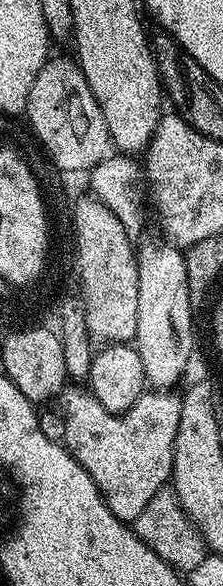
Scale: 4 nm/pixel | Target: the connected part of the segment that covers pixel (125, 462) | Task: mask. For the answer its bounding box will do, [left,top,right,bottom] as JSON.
[40,386,181,525]

